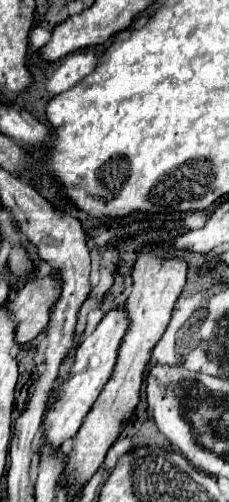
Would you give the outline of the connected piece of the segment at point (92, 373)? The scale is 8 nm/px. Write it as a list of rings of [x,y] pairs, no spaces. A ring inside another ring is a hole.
[[[112,309],[106,313],[106,317],[100,321],[100,325],[94,329],[94,333],[88,333],[80,347],[76,349],[74,363],[70,367],[70,373],[66,381],[54,391],[54,405],[46,411],[42,427],[40,427],[40,439],[34,445],[34,457],[32,457],[32,467],[38,465],[40,451],[44,445],[50,443],[52,449],[60,449],[62,443],[70,437],[74,437],[90,411],[92,403],[98,399],[102,387],[112,375],[112,367],[118,357],[118,343],[122,341],[122,335],[126,333],[126,311],[124,309]],[[44,443],[44,445],[42,445]]]

